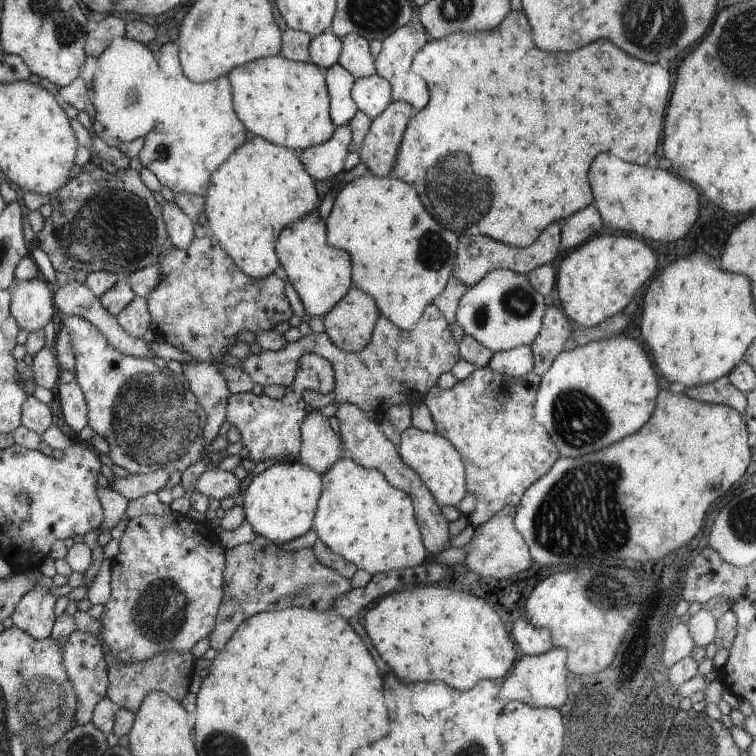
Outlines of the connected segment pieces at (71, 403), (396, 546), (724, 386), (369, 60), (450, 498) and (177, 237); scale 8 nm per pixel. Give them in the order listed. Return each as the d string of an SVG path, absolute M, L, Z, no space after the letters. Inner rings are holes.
M75 380L70 383L59 382L57 387L66 424L74 432L80 432L88 425L88 407L82 389Z
M346 456L321 476L324 491L313 529L332 552L371 575L420 566L424 562L427 550L409 493L390 484L378 469L366 468Z
M727 376L712 382L685 388L684 394L696 400L717 405L730 405L743 414L747 407L747 393L738 390Z
M356 33L341 38L343 47L337 63L356 79L377 74L376 60L369 49L369 40Z
M410 426L401 432L401 441L397 448L401 459L421 476L425 487L437 497L438 504L456 506L462 504L466 496L470 496L464 457L446 437L439 433L422 432Z
M173 200L163 202L162 212L165 213L166 228L169 229L170 240L174 241L173 246L188 248L195 239L194 220L186 216Z

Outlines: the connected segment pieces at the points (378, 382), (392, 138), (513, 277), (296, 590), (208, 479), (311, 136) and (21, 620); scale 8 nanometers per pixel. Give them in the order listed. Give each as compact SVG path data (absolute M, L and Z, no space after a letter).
M430 303L416 326L407 331L398 328L393 321L382 316L373 328L373 336L368 346L357 353L349 353L338 348L326 332L311 332L301 336L296 342L288 343L282 350L262 351L257 355L250 352L246 359L240 361L242 368L254 383L262 387L280 384L288 388L296 378L297 364L300 363L302 355L322 355L335 372L335 387L330 392L306 388L303 392L304 400L312 410L330 403L350 403L357 405L365 413L406 402L412 407L422 403L426 393L436 387L438 376L452 371L461 359L460 344L452 338L452 332L448 330L446 322L447 317L442 316L442 313L437 305Z
M393 101L381 115L372 119L359 152L360 163L370 175L394 176L404 129L417 111L410 103Z
M494 269L478 284L467 287L457 308L455 322L464 334L493 353L532 344L544 326L544 296L530 284L525 274L510 269Z
M260 536L234 548L225 549L224 579L225 594L220 614L208 636L208 642L216 652L226 646L242 623L258 613L279 611L288 607L330 612L337 599L353 590L351 579L324 566L316 558L312 548L284 551L270 539Z
M206 469L200 476L195 485L195 491L202 493L204 496L222 500L234 494L243 494L242 481L239 480L232 471L216 469Z
M276 55L241 64L226 76L233 85L233 107L237 116L256 137L303 151L330 140L337 130L330 118L323 69L312 62L291 61Z
M34 585L10 615L13 625L38 639L50 637L57 617L56 599L48 587Z

